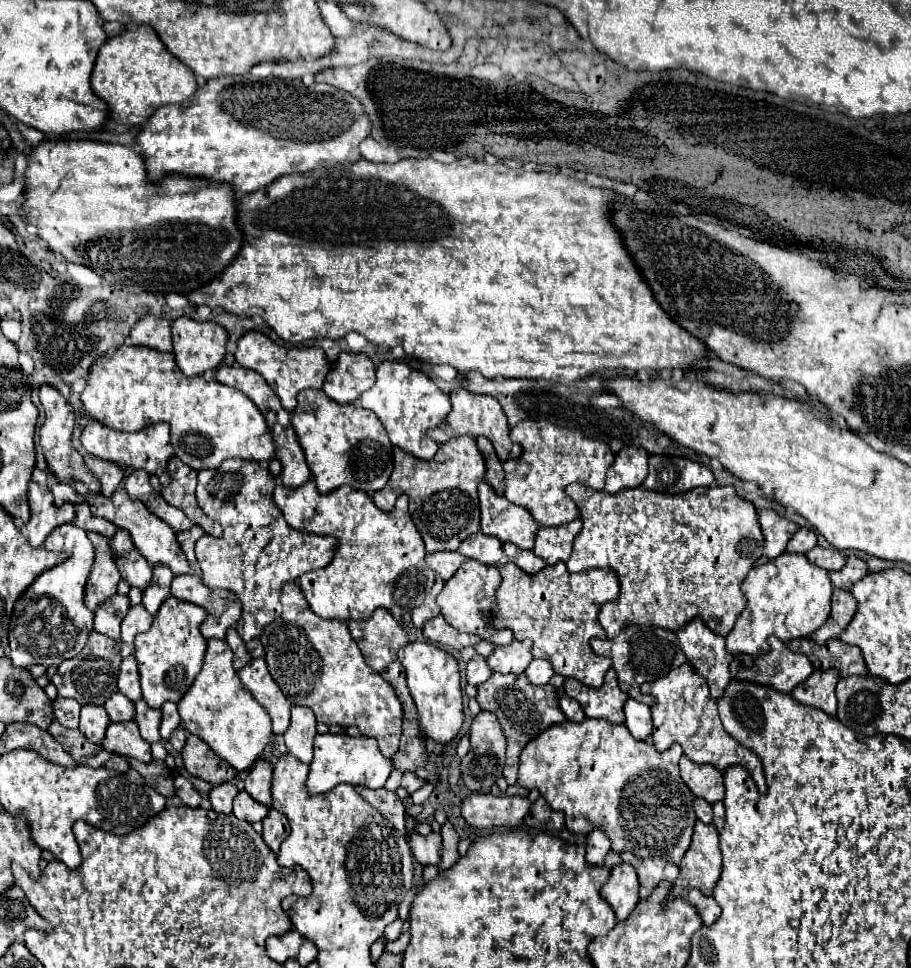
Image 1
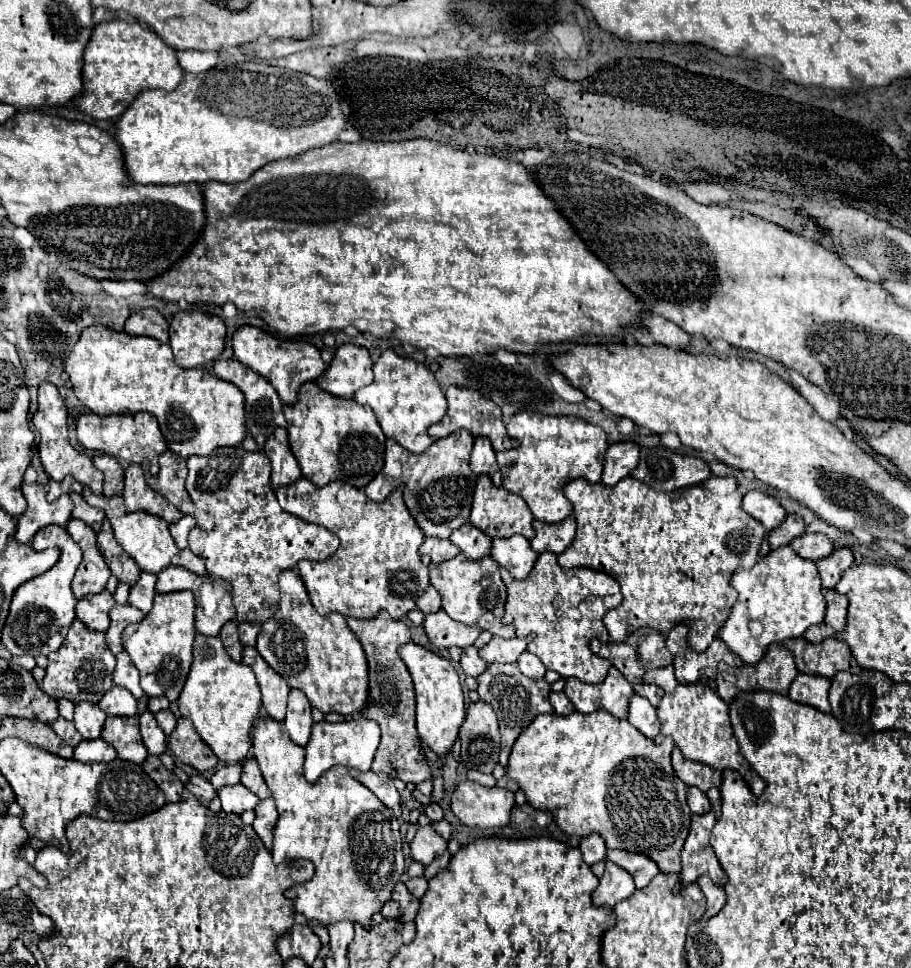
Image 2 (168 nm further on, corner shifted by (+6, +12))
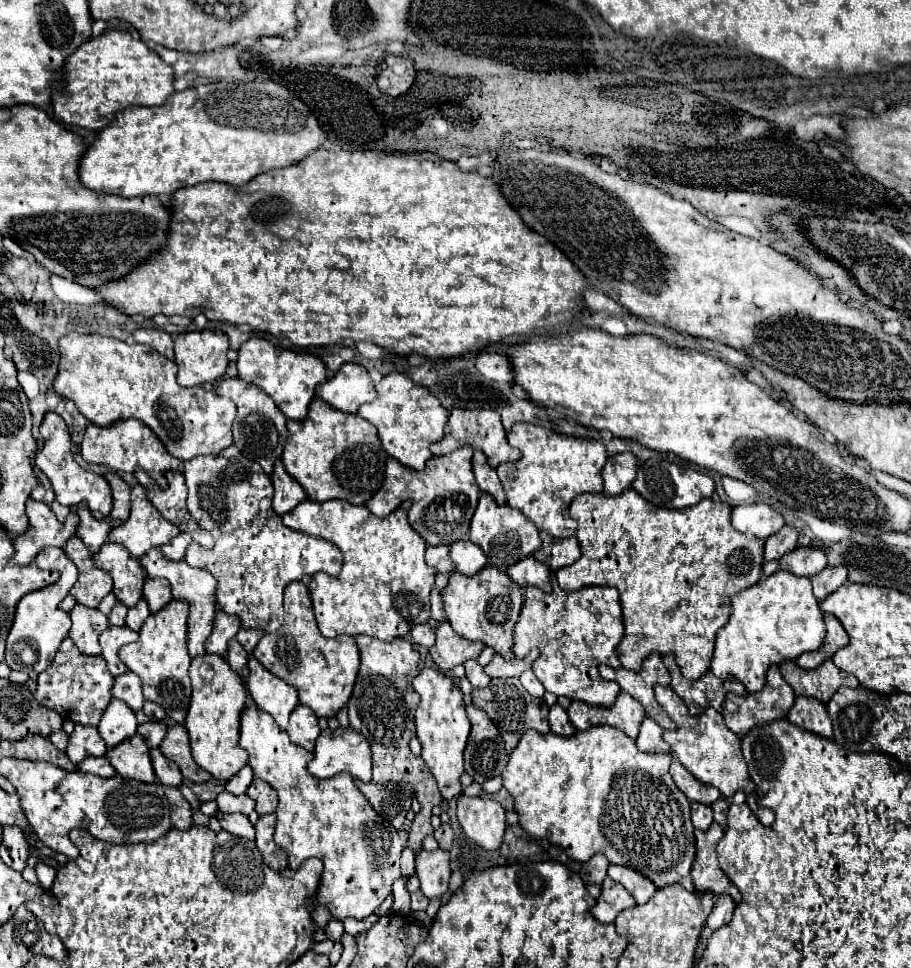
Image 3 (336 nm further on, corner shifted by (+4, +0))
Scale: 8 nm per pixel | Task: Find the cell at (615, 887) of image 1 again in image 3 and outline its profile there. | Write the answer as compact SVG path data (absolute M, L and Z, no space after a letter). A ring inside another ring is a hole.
M605 878L601 886L601 896L597 904L591 908L591 914L595 916L595 920L603 924L611 924L621 910L631 906L635 906L635 898L621 884L613 882L611 878Z

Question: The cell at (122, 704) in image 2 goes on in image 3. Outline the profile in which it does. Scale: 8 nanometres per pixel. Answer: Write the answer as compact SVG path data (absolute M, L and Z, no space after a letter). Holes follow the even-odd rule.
M113 700L105 708L97 730L99 730L101 738L105 740L107 748L115 748L123 740L135 736L137 720L135 720L135 714L131 712L131 708L127 708L127 704L119 704L119 700Z

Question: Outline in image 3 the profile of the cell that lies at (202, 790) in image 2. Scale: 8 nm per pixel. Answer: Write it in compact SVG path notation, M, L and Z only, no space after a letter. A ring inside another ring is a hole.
M217 814L217 820L221 822L223 830L227 830L231 834L237 834L237 836L243 836L249 840L255 838L255 828L249 822L249 818L243 814Z

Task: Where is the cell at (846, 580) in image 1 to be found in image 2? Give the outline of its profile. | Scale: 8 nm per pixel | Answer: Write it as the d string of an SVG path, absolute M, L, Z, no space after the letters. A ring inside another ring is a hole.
M837 548L831 556L817 562L823 588L835 588L835 584L841 580L841 574L855 562L853 552L849 548Z

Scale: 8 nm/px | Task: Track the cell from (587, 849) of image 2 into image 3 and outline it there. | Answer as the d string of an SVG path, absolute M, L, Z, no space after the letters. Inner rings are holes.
M597 854L593 856L591 860L587 860L583 866L581 866L581 878L585 884L597 884L601 886L603 880L607 878L607 866L609 866L609 860L603 856L603 854Z

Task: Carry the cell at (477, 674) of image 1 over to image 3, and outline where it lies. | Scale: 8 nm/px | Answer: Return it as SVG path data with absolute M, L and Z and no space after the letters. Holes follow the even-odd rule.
M467 660L465 662L465 670L467 670L467 680L475 686L475 688L487 688L491 678L485 674L485 670L477 664L477 660Z

